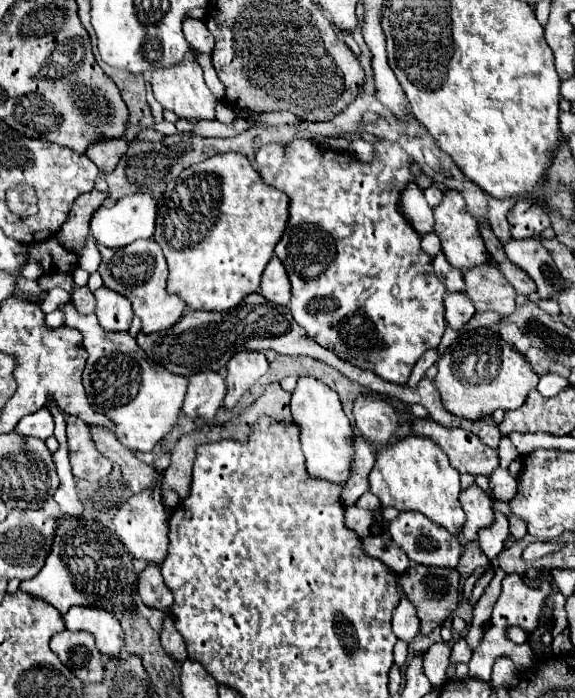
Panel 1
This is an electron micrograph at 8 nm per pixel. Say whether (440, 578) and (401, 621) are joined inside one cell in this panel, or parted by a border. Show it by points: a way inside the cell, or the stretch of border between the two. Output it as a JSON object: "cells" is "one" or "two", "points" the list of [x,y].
{"cells":"two","points":[[400,591],[404,592],[408,596],[408,599],[414,604],[414,607],[417,607],[417,614],[420,618],[419,633]]}

